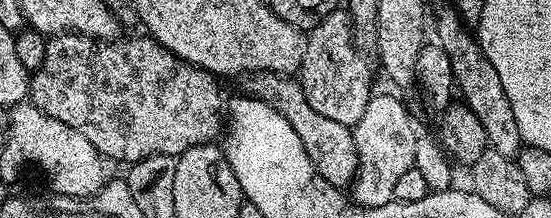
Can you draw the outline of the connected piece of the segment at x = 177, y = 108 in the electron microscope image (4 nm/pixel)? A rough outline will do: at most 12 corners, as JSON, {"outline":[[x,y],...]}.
{"outline":[[54,35],[28,98],[106,160],[223,131],[218,76],[152,37]]}

